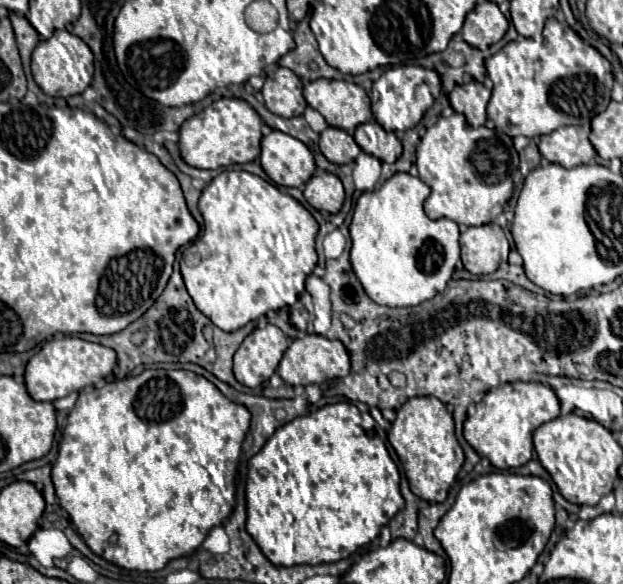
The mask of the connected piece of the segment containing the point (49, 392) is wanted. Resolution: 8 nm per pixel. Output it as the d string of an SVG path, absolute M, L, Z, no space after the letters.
M62 338L62 340L48 340L38 354L34 354L24 372L26 390L34 400L46 400L54 402L62 396L68 396L70 392L78 392L86 386L92 386L112 374L116 366L116 352L112 348L106 348L96 342L86 342L82 338Z

